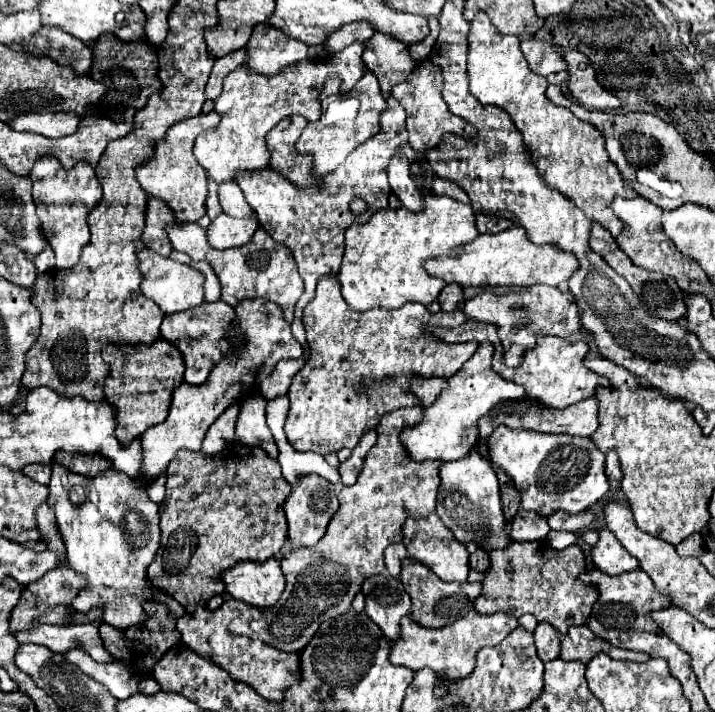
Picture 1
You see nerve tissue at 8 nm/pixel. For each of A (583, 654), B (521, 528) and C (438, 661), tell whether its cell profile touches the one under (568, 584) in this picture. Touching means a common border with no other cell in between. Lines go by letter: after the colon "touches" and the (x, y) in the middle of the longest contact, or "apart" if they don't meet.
A: touches (570, 627)
B: touches (529, 540)
C: touches (494, 613)

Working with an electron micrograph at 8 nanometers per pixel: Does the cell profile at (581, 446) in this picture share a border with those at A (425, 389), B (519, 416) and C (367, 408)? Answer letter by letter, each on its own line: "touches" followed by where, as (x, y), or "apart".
A: apart
B: touches (535, 430)
C: apart

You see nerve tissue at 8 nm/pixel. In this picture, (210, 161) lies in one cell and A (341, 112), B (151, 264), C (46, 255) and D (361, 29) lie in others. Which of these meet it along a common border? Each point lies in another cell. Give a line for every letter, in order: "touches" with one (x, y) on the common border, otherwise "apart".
A: touches (340, 92)
B: apart
C: apart
D: touches (346, 46)

